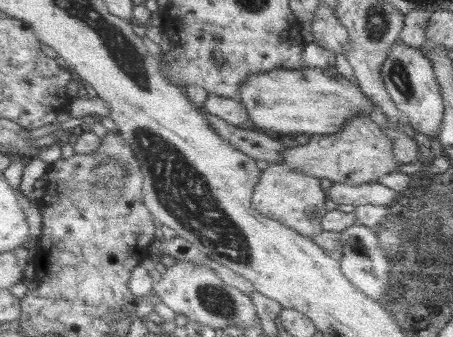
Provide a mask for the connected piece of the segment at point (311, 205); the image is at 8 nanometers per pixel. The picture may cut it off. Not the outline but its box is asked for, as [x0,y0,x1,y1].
[254,165,327,239]

